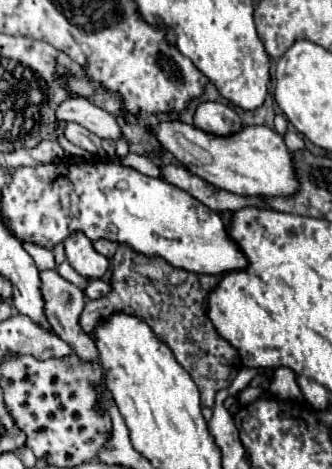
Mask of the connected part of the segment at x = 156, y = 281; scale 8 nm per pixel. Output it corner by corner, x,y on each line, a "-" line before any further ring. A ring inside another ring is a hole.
122,244
112,258
110,270
112,290
84,306
84,312
80,314
82,332
94,340
94,328
108,320
114,312
142,318
152,328
152,332
174,352
178,364
192,376
200,390
202,406
212,408
218,390
228,388
242,368
238,352
216,334
212,322
206,318
204,298
208,290
218,284
218,278
210,274
178,270
162,258
146,258

